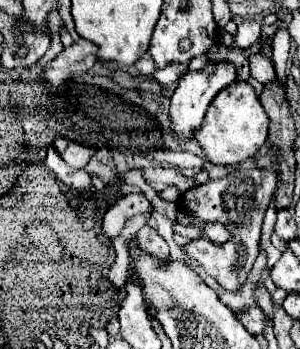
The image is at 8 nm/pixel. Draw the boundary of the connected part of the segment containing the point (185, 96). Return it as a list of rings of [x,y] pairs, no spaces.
[[[215,62],[215,64],[209,64],[205,70],[201,72],[187,72],[179,78],[177,82],[177,88],[171,96],[171,106],[169,106],[169,120],[171,120],[171,130],[175,134],[175,138],[179,138],[181,142],[185,140],[193,140],[195,132],[201,128],[201,122],[205,118],[205,112],[207,112],[207,106],[211,104],[211,100],[225,88],[229,86],[233,80],[235,80],[235,66],[231,62]]]

